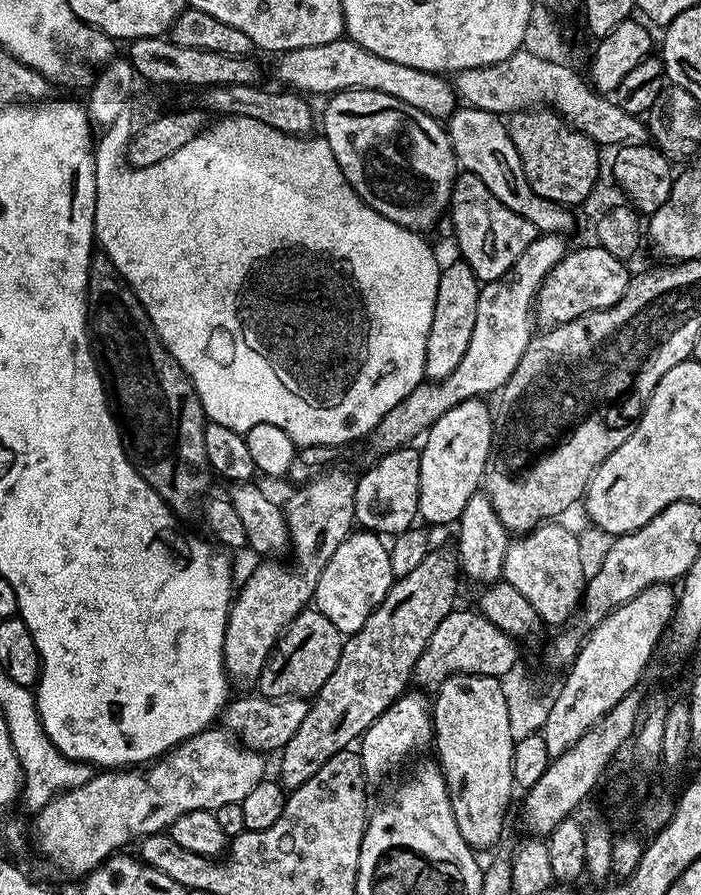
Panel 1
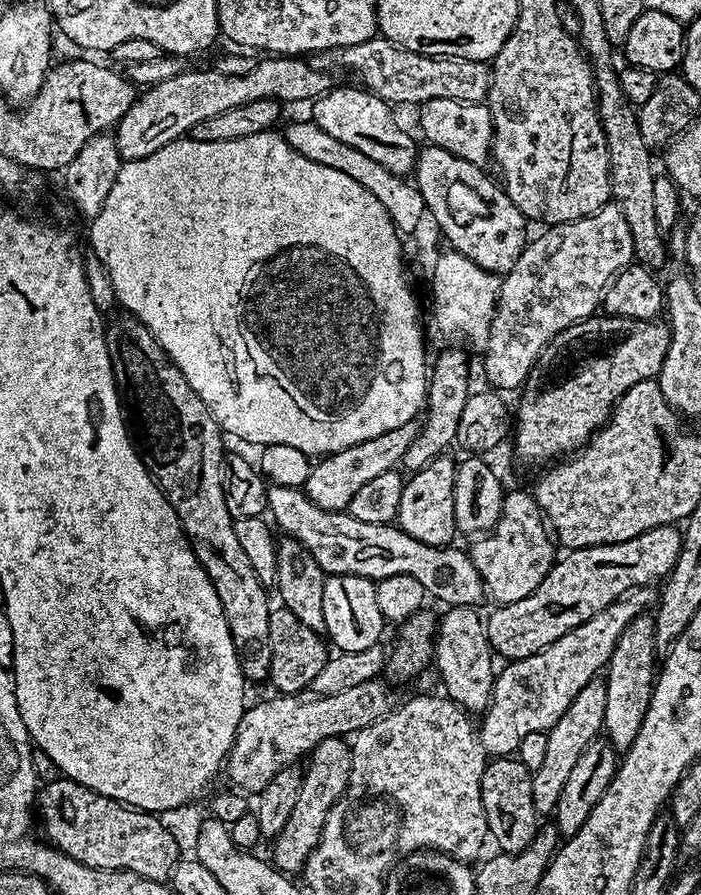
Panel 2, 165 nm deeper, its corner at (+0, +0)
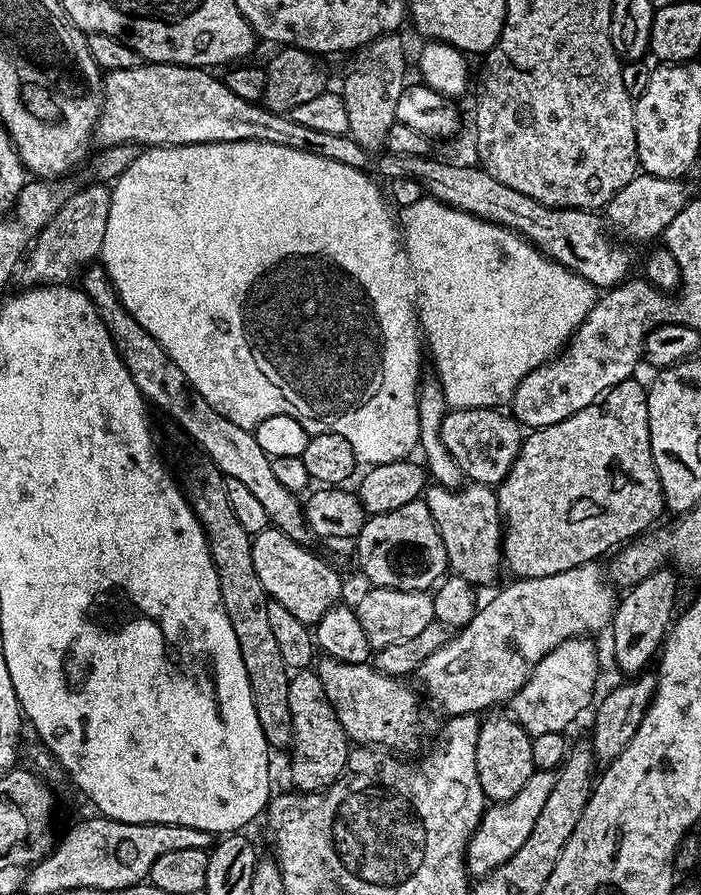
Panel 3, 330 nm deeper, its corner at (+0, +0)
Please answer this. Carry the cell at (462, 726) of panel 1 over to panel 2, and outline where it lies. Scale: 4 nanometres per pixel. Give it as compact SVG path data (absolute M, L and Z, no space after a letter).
M467 604L449 607L445 611L448 613L439 617L434 645L434 668L440 671L440 680L444 683L443 691L447 699L455 700L469 714L483 713L488 707L494 683L494 653L488 645L486 620L476 611L475 607Z

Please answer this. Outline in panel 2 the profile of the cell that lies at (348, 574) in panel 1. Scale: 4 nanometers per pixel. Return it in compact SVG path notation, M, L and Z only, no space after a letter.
M354 574L328 576L325 579L322 590L322 618L324 632L331 647L342 652L361 652L366 650L366 646L381 643L380 635L386 627L382 610L378 610L375 583Z

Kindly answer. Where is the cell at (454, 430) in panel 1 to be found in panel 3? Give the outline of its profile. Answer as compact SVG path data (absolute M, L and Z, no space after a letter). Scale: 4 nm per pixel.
M422 498L386 514L368 516L354 547L367 583L377 588L427 592L449 571L442 534L438 534L438 526L430 518L430 506Z

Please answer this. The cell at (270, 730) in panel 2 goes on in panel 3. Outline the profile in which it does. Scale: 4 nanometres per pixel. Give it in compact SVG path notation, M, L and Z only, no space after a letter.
M593 562L574 566L565 572L550 574L546 578L513 579L489 604L481 603L474 618L465 628L459 629L426 662L422 662L418 679L424 683L422 692L429 701L433 700L449 717L465 716L471 712L487 713L495 704L511 701L518 690L530 678L534 666L562 642L575 636L596 634L599 628L607 629L616 612L618 592L606 579L606 572L599 563Z

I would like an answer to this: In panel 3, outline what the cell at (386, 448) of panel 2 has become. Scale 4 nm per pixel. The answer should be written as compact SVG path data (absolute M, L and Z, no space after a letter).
M454 408L442 418L441 442L471 483L498 486L520 453L522 428L515 416L500 408Z

